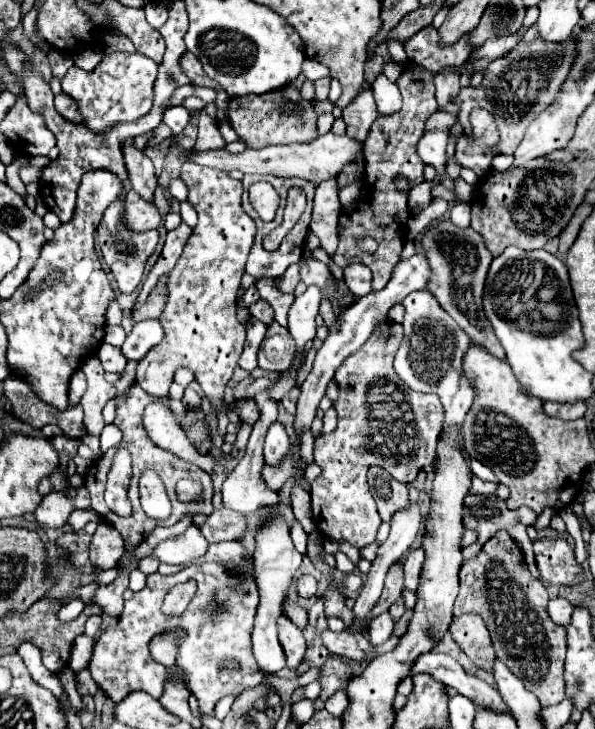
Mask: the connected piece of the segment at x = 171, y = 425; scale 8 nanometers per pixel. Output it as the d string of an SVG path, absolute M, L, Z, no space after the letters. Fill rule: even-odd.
M169 396L159 398L157 402L153 402L145 408L143 426L149 434L149 438L157 446L161 446L161 448L169 450L171 454L199 466L205 472L213 470L213 464L215 464L213 458L199 454L182 429L179 428L179 424L175 422L171 406L169 406Z

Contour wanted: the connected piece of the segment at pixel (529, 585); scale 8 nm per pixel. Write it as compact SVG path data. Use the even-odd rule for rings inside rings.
M499 530L483 544L477 558L461 566L459 582L461 588L455 600L455 616L465 612L479 614L491 632L497 660L507 664L543 706L559 704L565 698L563 656L567 632L549 618L547 588L541 580L531 576L517 542L511 540L507 532Z

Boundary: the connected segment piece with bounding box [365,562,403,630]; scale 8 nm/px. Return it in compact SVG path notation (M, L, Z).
M395 562L395 564L389 568L389 572L387 572L383 594L381 594L377 606L373 608L371 614L367 617L366 630L368 630L369 624L375 616L387 612L389 606L401 598L401 590L403 590L403 566L401 566L399 562Z

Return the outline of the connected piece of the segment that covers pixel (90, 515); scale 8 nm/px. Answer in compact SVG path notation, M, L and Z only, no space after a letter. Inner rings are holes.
M73 510L71 516L69 516L69 520L67 520L67 524L71 526L73 532L79 532L79 530L83 530L85 524L91 522L91 520L102 522L103 518L101 518L94 510Z

